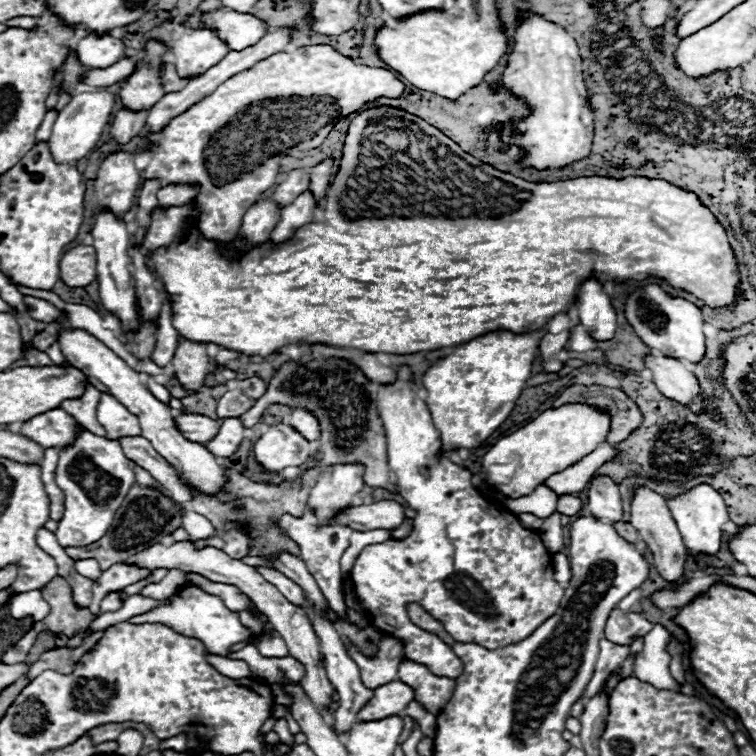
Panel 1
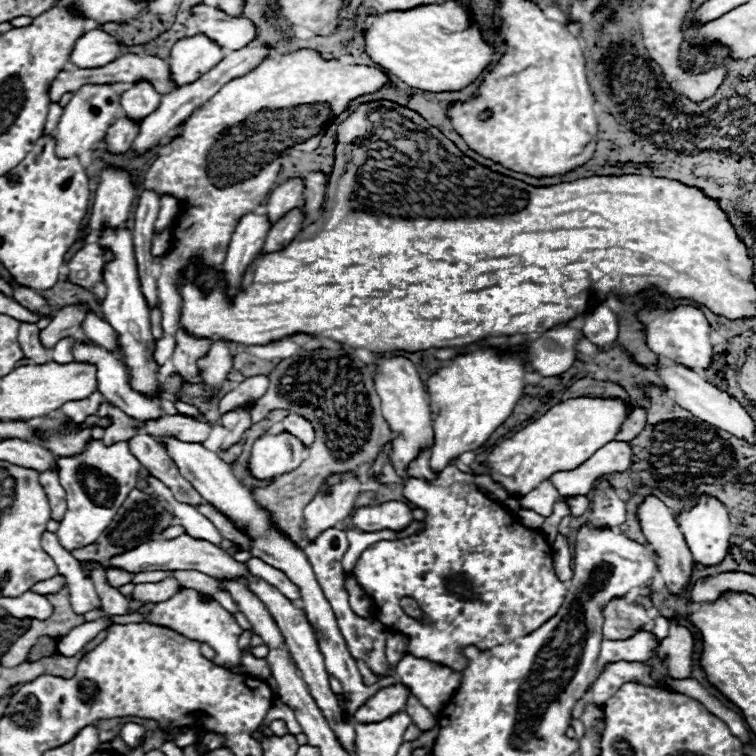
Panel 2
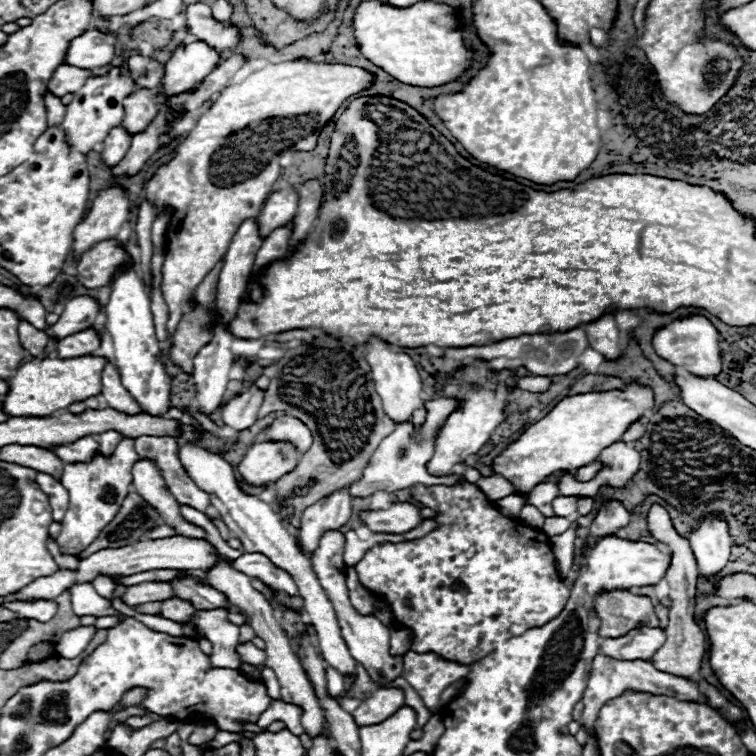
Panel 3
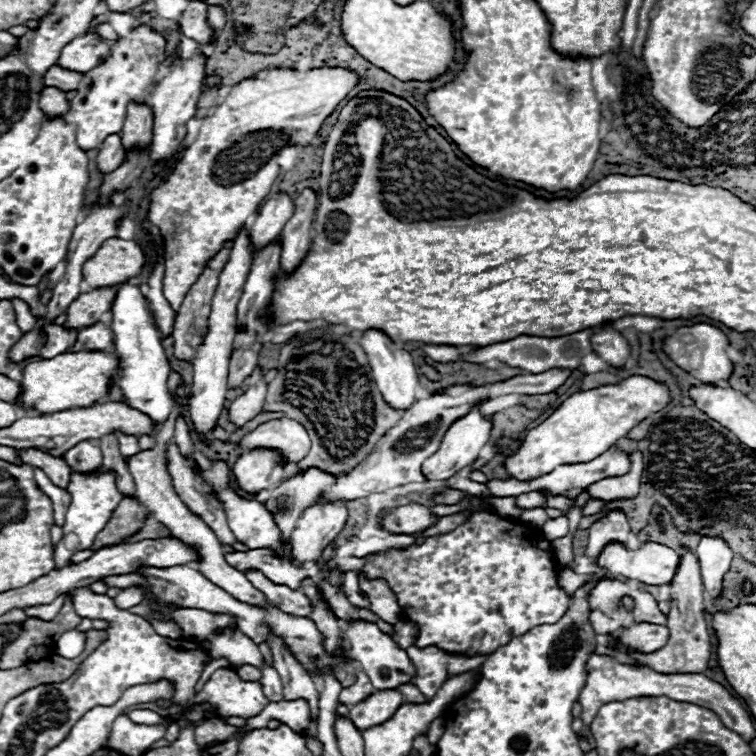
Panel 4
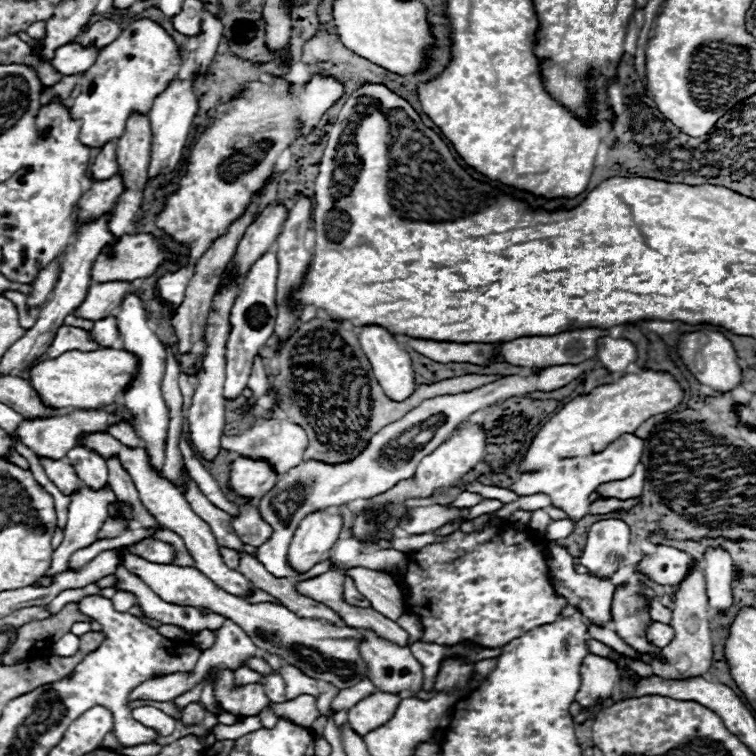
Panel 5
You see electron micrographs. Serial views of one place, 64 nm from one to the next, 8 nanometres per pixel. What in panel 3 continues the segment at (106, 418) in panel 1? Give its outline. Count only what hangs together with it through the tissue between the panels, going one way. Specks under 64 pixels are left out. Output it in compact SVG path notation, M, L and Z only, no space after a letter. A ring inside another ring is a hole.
M108 430L108 432L100 434L100 438L98 438L100 450L102 450L104 454L112 452L112 448L116 448L116 444L118 444L122 438L126 438L126 436L124 436L124 434L120 434L120 432L116 432L116 430Z

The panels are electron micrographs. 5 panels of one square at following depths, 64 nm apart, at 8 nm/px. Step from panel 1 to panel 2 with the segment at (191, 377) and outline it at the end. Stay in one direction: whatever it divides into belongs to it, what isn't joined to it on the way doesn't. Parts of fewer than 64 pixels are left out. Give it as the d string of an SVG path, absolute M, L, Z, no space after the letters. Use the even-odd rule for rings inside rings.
M182 328L176 332L176 348L172 354L172 364L176 372L184 378L184 382L194 382L198 378L200 374L198 360L206 356L210 346L212 346L212 340L208 338L188 336Z

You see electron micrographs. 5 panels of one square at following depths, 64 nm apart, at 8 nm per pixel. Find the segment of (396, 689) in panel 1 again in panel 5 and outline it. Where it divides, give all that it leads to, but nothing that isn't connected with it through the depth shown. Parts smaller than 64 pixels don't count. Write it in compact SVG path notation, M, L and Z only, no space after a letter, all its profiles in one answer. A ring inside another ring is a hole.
M376 692L360 700L356 706L348 710L350 728L354 728L356 734L364 736L370 730L386 724L394 716L400 700L402 700L400 694L390 694L390 692Z

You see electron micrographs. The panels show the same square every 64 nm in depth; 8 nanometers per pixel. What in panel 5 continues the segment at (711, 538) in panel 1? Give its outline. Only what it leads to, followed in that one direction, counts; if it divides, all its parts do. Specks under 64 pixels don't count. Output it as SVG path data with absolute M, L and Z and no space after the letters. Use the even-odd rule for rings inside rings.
M706 548L702 558L706 594L710 606L716 610L726 610L732 604L732 558L724 548Z

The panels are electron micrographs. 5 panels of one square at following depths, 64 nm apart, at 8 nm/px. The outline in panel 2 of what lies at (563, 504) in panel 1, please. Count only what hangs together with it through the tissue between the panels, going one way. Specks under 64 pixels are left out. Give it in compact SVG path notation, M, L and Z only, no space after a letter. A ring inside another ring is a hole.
M570 496L570 498L566 498L566 504L568 504L572 516L580 516L580 514L584 514L588 510L590 500L586 496Z

